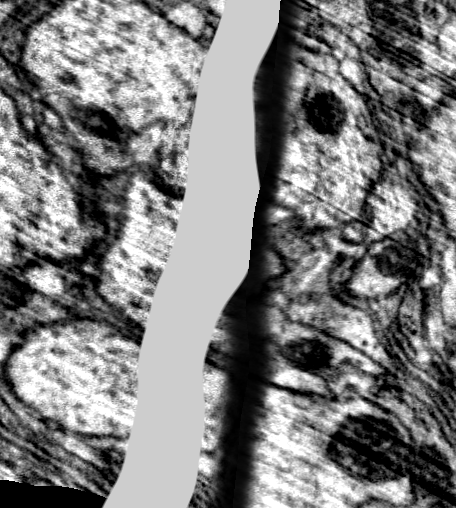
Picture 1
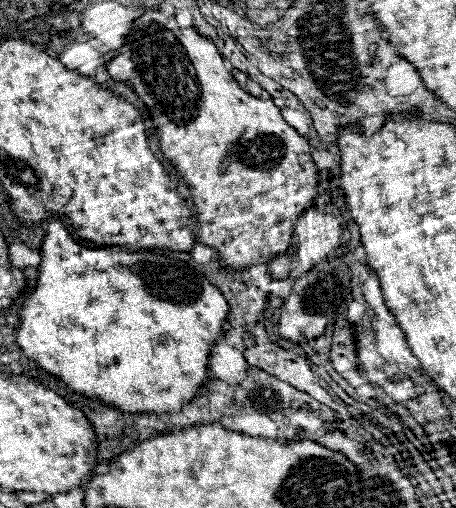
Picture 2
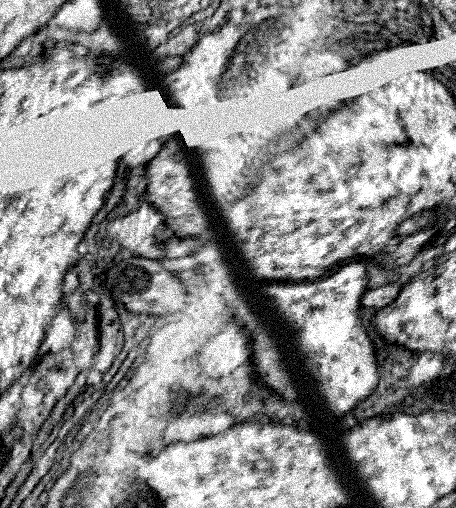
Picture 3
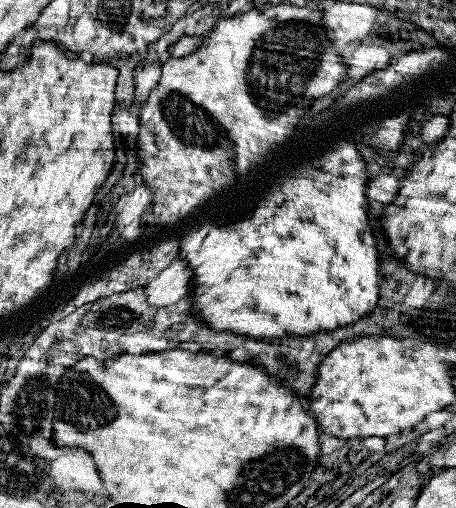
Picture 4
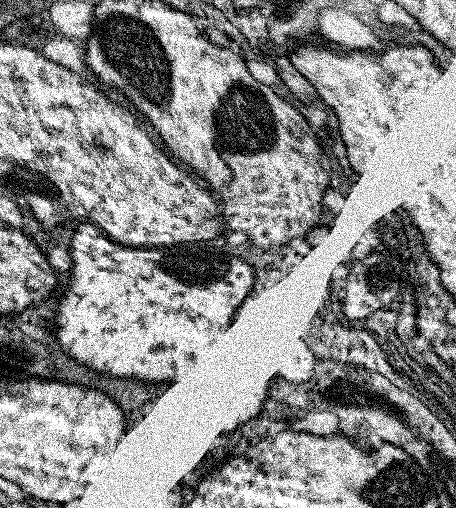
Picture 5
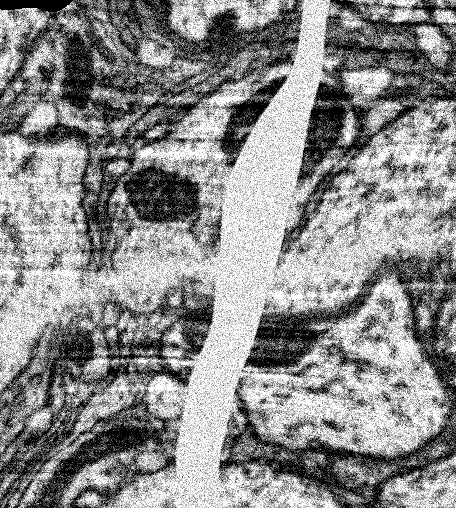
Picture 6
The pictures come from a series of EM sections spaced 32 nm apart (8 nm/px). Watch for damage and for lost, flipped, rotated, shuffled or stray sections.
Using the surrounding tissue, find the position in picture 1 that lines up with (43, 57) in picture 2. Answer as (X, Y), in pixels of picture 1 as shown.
(140, 7)

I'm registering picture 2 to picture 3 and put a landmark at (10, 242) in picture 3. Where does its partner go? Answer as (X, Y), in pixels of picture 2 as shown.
(421, 237)

